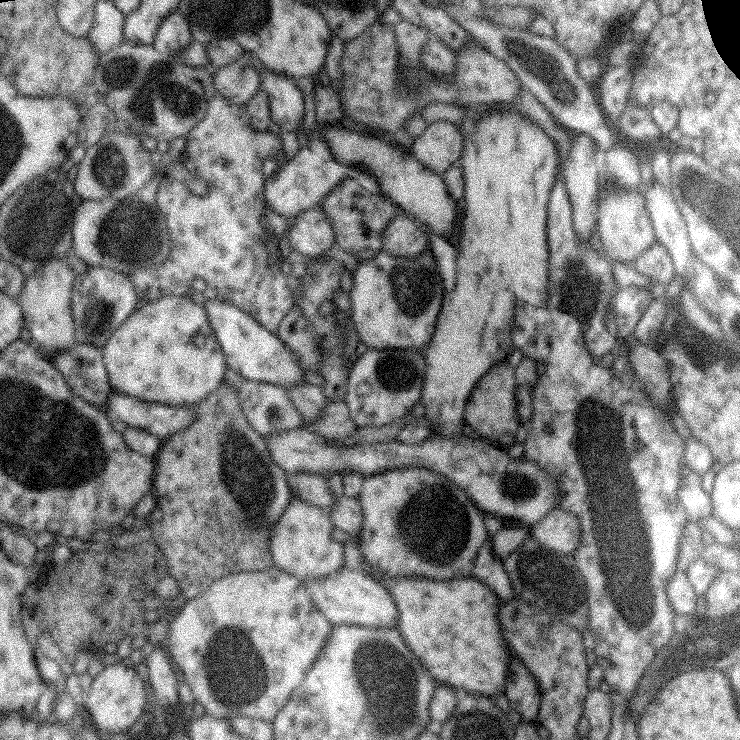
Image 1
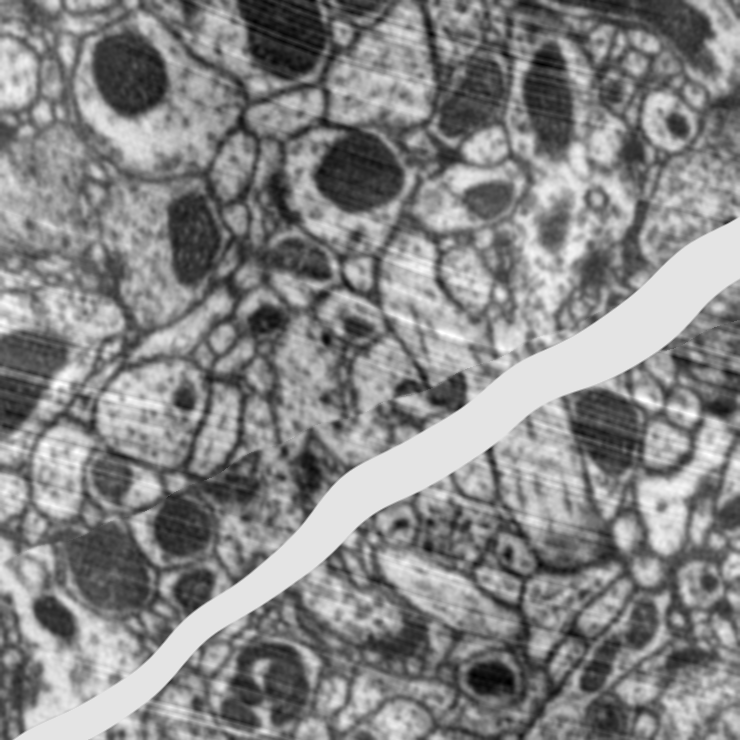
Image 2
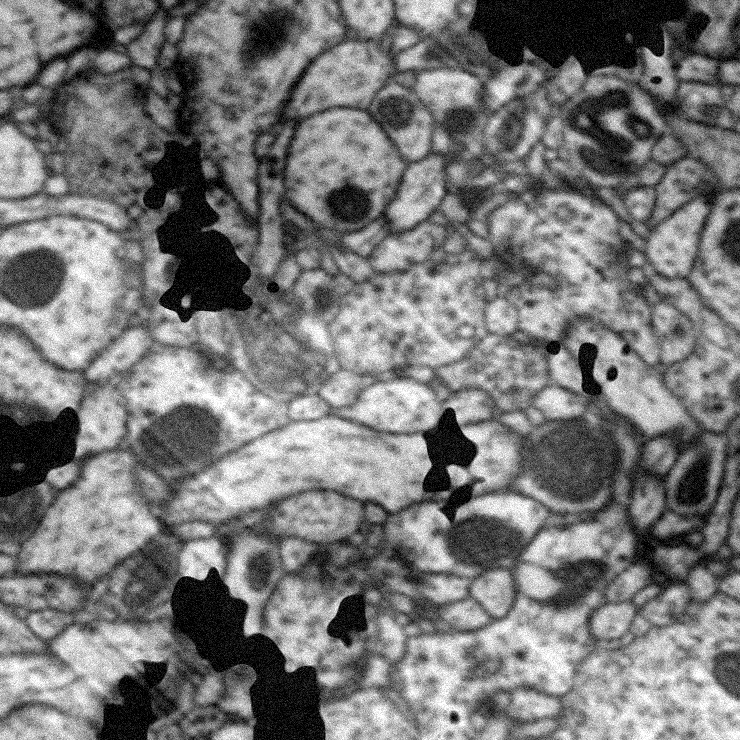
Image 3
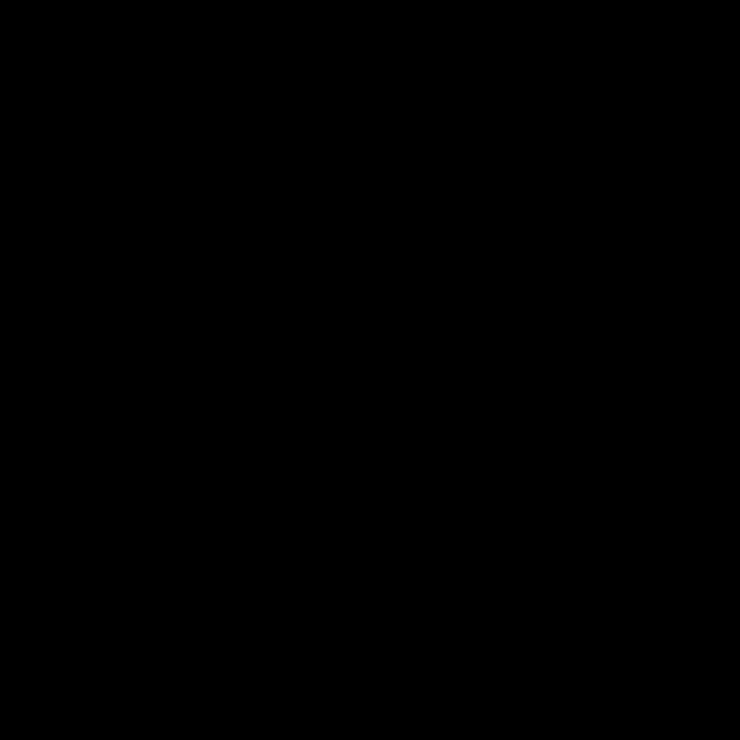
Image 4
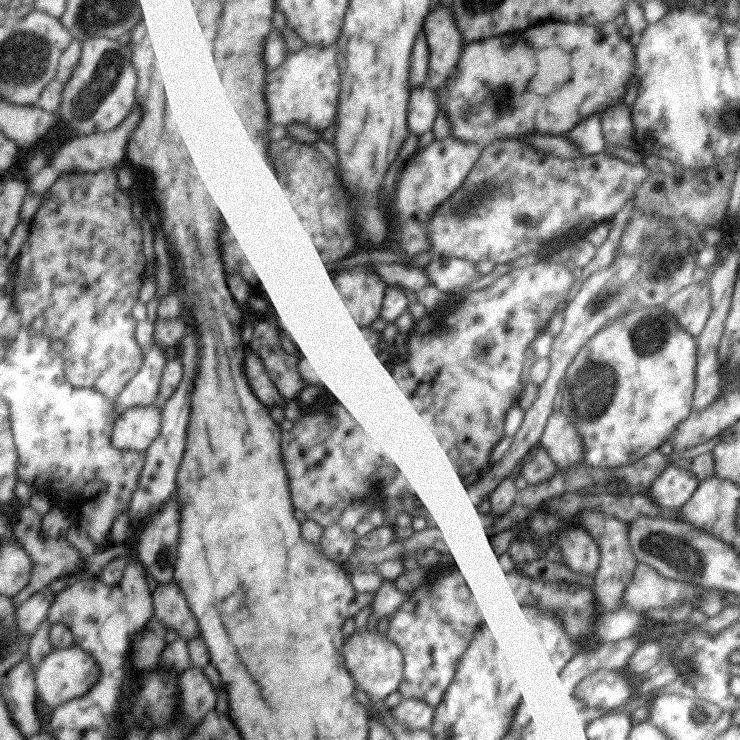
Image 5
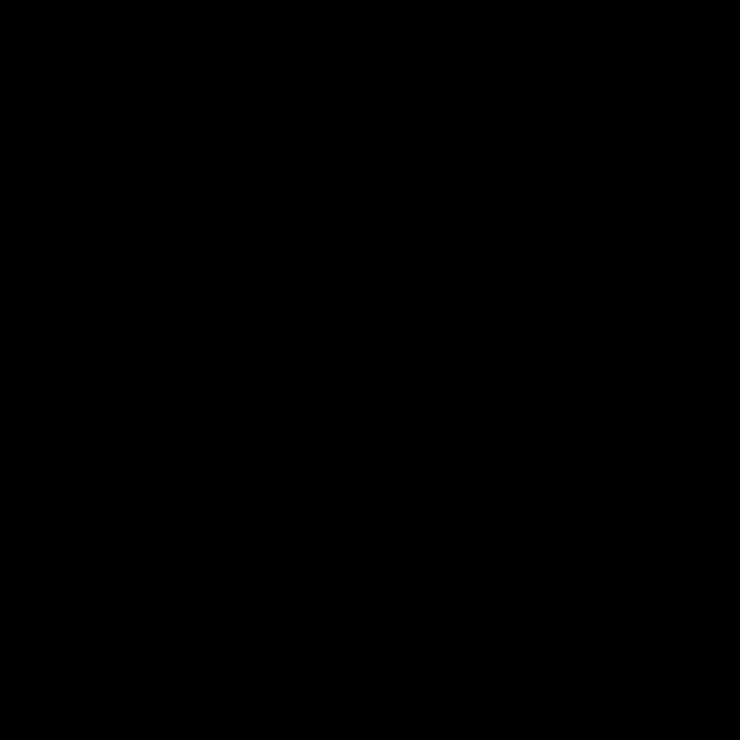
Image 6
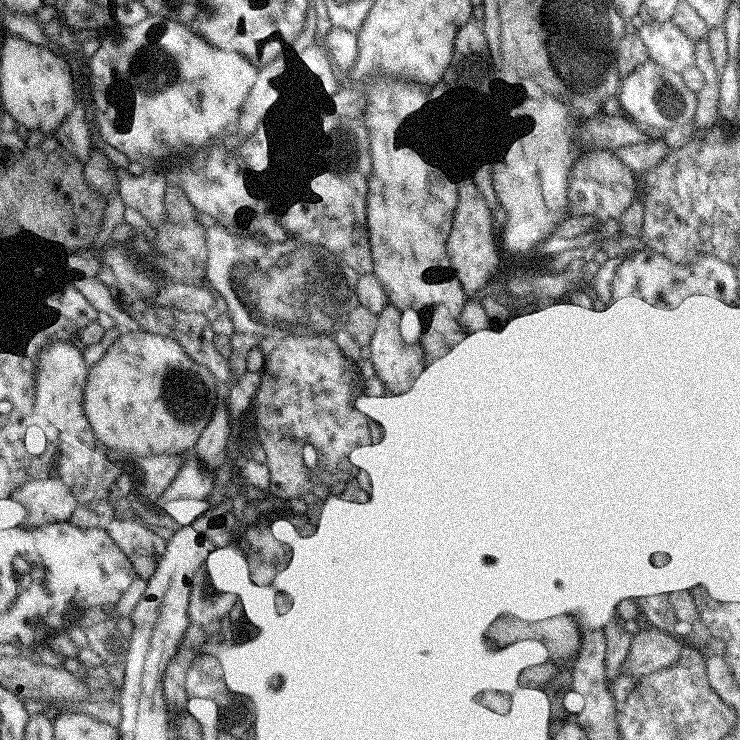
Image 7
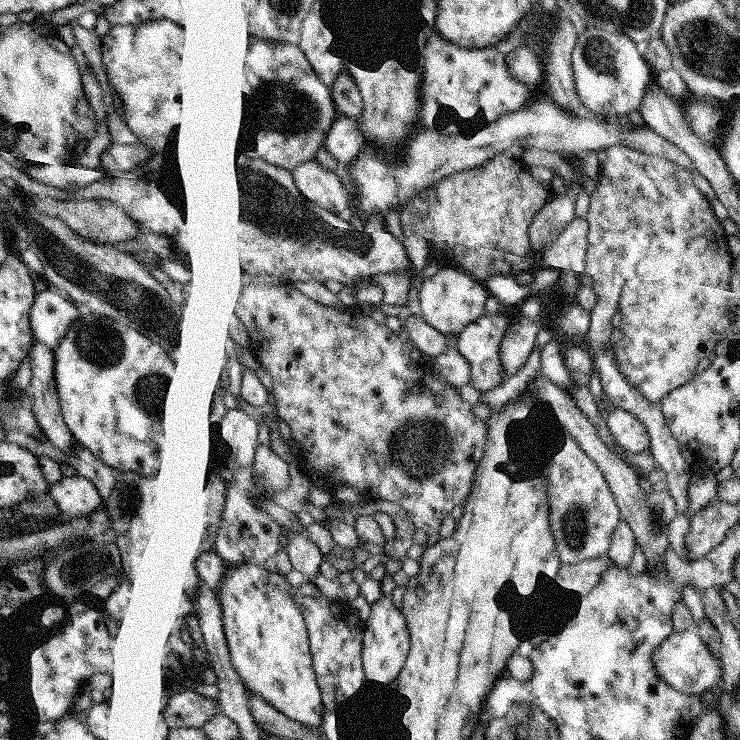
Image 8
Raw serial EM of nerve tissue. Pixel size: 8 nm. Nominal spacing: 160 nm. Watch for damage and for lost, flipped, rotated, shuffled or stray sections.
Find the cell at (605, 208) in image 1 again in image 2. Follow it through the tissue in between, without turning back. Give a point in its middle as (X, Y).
(665, 446)

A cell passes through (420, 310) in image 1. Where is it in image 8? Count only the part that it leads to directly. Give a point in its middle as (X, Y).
(451, 300)

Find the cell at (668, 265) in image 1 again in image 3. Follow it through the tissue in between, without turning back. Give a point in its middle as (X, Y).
(467, 615)

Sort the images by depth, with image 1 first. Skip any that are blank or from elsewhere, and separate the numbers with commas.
1, 2, 3, 7, 5, 8

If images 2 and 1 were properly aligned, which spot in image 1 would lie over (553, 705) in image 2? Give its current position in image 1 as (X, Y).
(445, 26)

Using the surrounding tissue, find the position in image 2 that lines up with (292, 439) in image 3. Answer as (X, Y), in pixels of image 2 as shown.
(376, 260)

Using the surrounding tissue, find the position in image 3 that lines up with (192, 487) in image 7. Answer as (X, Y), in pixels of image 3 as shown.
(433, 169)

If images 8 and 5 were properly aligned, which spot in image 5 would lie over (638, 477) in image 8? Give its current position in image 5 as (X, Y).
(113, 483)

